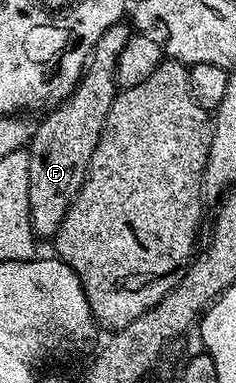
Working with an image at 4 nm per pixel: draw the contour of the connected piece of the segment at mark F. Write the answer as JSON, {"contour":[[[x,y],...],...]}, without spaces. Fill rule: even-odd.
{"contour":[[[125,23],[113,24],[102,40],[96,42],[90,59],[82,69],[82,76],[72,94],[61,104],[49,109],[43,120],[37,121],[34,136],[29,142],[30,165],[28,166],[28,202],[30,221],[35,237],[53,238],[64,222],[64,214],[72,206],[76,194],[86,180],[90,159],[106,128],[106,119],[112,110],[112,102],[119,94],[116,66],[124,46],[128,46],[131,29]]]}

